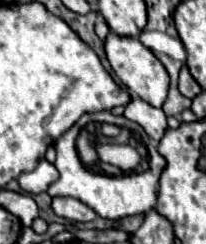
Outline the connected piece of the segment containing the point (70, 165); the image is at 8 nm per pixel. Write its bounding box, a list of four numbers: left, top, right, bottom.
[47,111,165,219]

